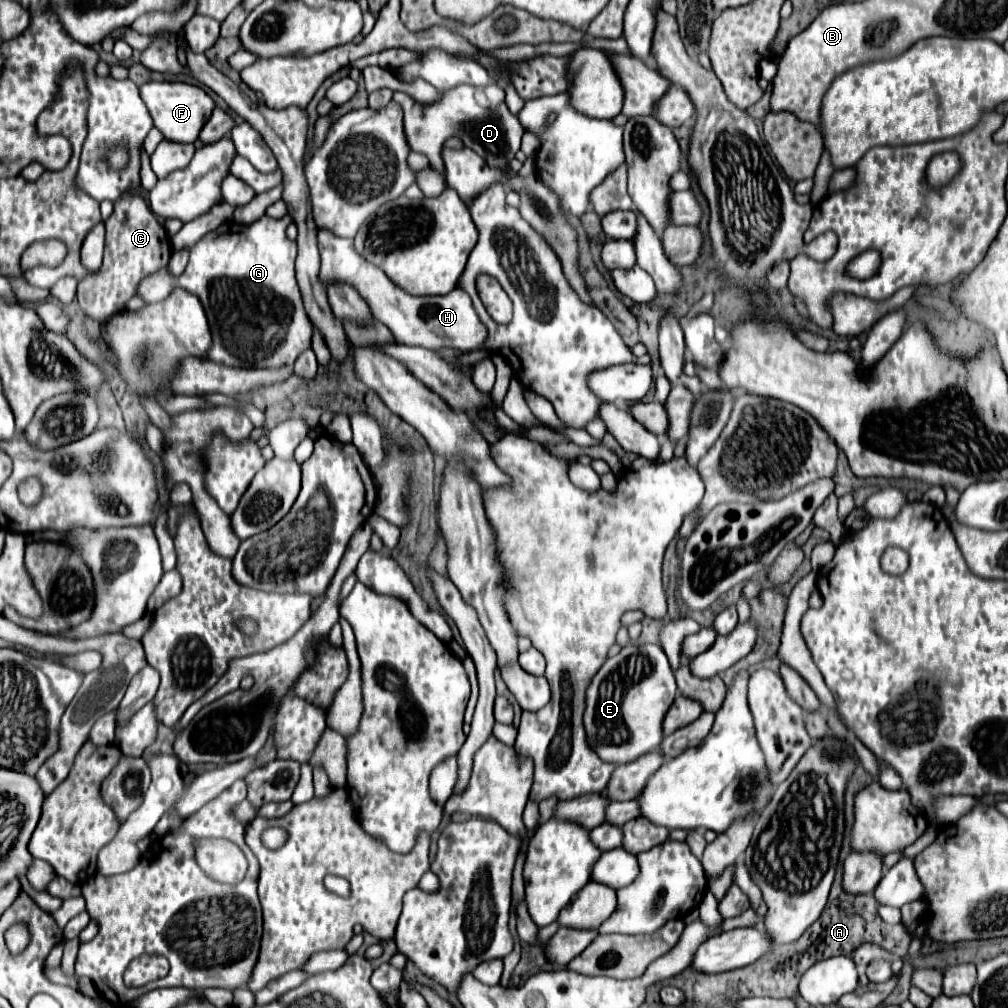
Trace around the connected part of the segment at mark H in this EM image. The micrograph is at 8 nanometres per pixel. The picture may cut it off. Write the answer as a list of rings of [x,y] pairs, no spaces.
[[[319,230],[319,254],[321,272],[319,278],[327,286],[329,282],[349,282],[353,284],[363,300],[369,304],[371,314],[381,320],[401,344],[415,344],[429,348],[433,352],[441,348],[455,348],[459,352],[483,350],[487,342],[487,328],[479,320],[471,298],[461,286],[455,286],[445,296],[411,296],[397,288],[383,270],[367,264],[363,256],[357,256],[351,238],[333,236],[331,230]]]

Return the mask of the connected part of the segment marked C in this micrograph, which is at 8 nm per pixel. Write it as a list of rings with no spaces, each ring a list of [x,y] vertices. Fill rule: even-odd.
[[[131,188],[123,192],[119,200],[115,200],[115,210],[109,216],[109,220],[105,220],[105,228],[107,228],[107,234],[105,234],[103,266],[93,276],[91,274],[85,276],[77,288],[81,310],[97,322],[103,322],[115,312],[123,310],[123,304],[135,296],[135,288],[139,280],[159,270],[165,262],[165,256],[169,260],[167,232],[157,222],[155,214],[143,200],[139,188]],[[163,242],[167,242],[167,252],[163,252],[163,246],[165,246]]]

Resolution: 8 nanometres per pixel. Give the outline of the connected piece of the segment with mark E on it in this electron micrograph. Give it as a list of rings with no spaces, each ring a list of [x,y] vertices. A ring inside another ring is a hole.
[[[627,644],[613,658],[607,658],[587,688],[585,734],[597,756],[611,764],[627,764],[657,750],[663,740],[661,722],[677,696],[677,684],[669,660],[657,644]]]

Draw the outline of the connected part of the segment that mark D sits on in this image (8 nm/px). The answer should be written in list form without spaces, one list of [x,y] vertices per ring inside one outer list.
[[[459,84],[443,92],[439,102],[419,104],[405,92],[395,92],[393,100],[403,108],[405,114],[405,138],[413,152],[421,152],[429,158],[431,166],[439,172],[445,171],[441,158],[443,142],[451,136],[463,140],[463,144],[483,156],[491,166],[507,166],[507,162],[515,156],[521,146],[523,126],[505,106],[505,88],[499,84],[489,86],[469,86]]]

